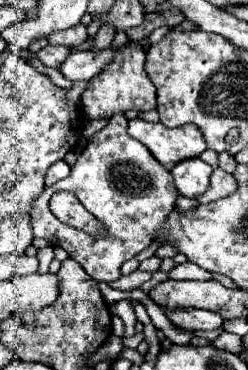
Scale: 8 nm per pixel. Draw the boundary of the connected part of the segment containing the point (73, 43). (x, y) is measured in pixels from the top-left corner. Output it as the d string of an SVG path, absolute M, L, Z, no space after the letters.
M77 24L73 28L65 28L61 32L53 32L49 38L49 44L61 44L69 48L77 48L87 40L87 30L83 24Z

